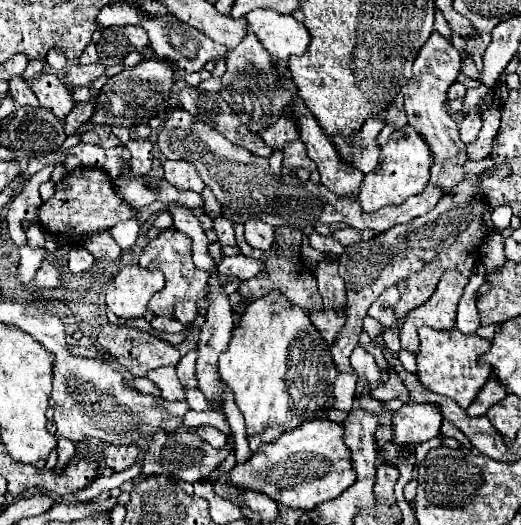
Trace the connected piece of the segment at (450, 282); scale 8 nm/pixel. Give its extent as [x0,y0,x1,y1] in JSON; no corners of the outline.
[400,270,468,352]

